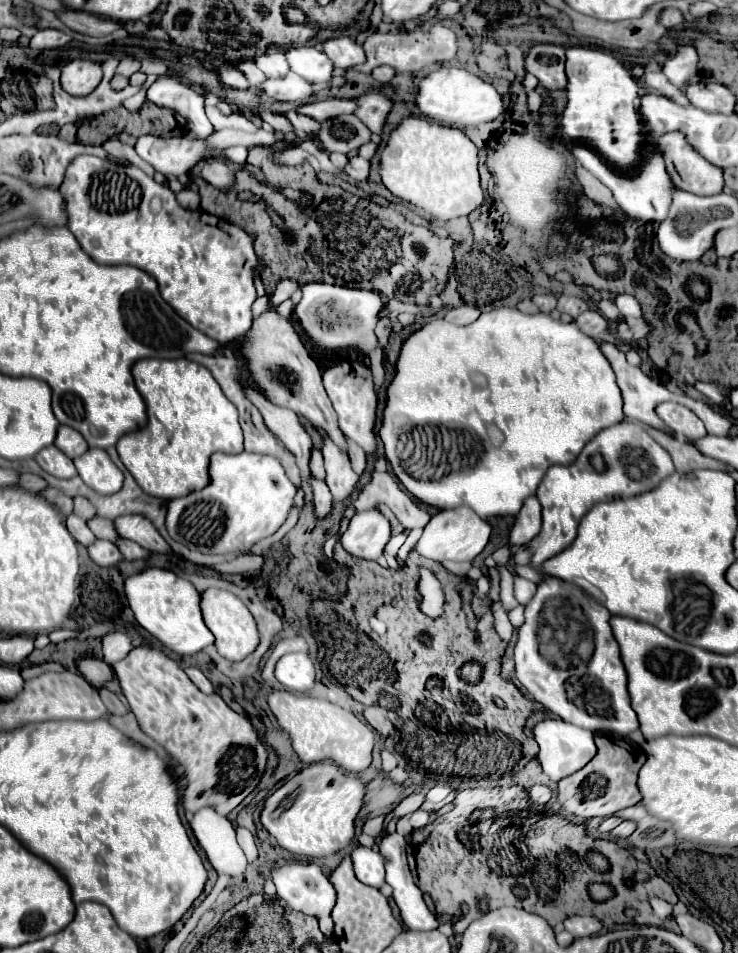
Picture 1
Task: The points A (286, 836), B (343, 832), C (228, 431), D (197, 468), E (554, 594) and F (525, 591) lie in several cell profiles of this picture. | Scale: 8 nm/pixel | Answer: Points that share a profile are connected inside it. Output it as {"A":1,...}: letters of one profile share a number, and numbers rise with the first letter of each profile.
{"A":1,"B":1,"C":2,"D":2,"E":3,"F":4}

